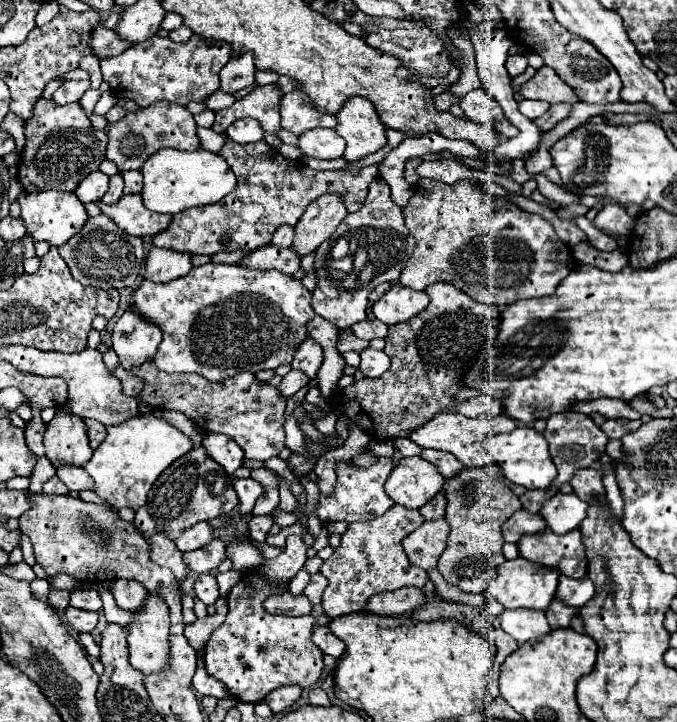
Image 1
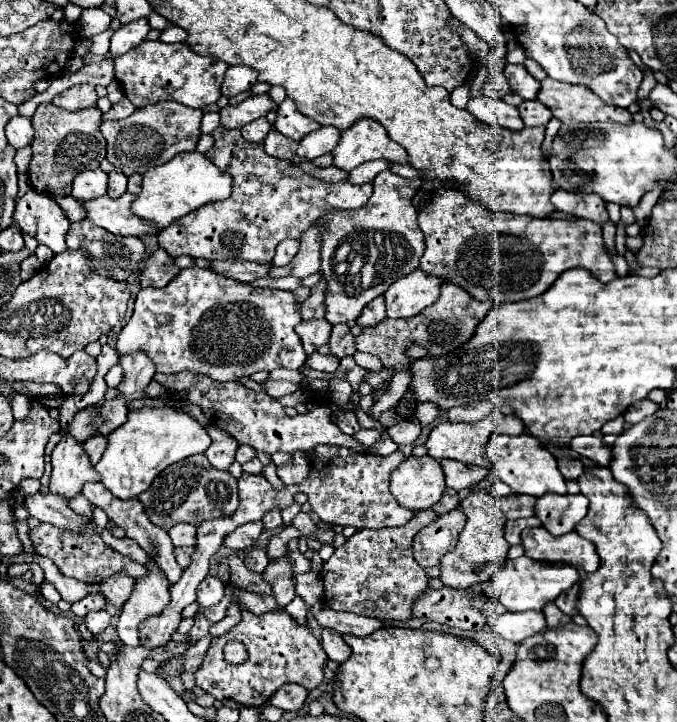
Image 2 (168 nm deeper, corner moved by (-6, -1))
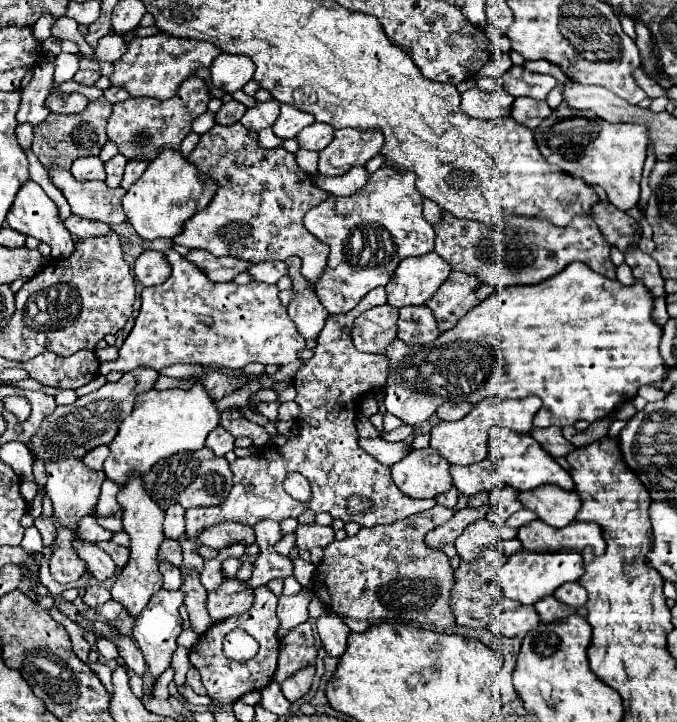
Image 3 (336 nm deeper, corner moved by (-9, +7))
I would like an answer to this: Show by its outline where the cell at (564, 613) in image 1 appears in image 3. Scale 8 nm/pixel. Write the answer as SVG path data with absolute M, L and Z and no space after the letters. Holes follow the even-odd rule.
M545 596L543 600L539 600L539 604L535 604L535 610L539 614L539 622L543 622L543 624L559 622L559 620L575 614L575 608L561 604L555 596Z

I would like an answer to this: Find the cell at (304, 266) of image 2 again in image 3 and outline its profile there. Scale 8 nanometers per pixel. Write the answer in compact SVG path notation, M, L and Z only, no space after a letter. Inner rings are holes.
M259 262L247 268L247 274L257 282L277 284L277 280L287 274L287 266L285 262Z

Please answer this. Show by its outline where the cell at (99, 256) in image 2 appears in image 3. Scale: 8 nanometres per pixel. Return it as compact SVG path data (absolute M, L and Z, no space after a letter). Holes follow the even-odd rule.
M69 216L65 222L63 222L63 226L71 232L71 234L75 234L75 236L79 236L79 238L89 238L89 236L105 236L111 228L107 226L107 224L103 224L103 222L95 222L95 220L87 220L87 218L81 218L81 216Z

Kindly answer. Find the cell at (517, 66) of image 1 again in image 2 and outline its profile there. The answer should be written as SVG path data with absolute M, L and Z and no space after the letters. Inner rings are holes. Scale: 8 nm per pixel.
M506 64L504 76L506 76L508 84L512 86L512 90L516 94L520 94L524 100L536 98L536 92L540 90L540 82L528 74L524 64Z

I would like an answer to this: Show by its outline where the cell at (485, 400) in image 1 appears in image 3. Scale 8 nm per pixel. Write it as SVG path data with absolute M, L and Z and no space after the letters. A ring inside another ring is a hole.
M451 402L451 404L443 404L443 406L439 406L437 416L439 416L439 420L455 422L455 420L463 418L471 408L473 408L473 404L469 404L469 402L459 402L459 404Z

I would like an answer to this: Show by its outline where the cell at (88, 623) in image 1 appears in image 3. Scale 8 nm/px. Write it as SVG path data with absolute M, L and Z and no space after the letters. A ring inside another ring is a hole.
M109 600L109 602L101 604L101 606L97 606L95 610L97 610L97 614L99 614L103 620L113 622L113 620L119 616L119 612L123 610L123 604L119 604L119 602L115 602L115 600Z

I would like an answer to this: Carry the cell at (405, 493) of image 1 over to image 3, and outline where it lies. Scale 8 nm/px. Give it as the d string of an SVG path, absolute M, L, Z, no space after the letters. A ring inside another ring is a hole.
M433 448L411 450L391 468L393 482L409 498L435 498L451 490L449 462Z

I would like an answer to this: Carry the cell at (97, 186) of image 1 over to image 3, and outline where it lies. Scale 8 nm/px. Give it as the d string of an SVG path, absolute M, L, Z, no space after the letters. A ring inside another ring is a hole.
M87 156L75 160L75 164L71 166L71 174L77 180L105 180L105 166L99 158Z

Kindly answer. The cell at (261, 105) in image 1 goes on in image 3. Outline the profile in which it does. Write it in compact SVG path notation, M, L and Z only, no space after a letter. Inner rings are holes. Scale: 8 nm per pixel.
M231 100L231 102L227 102L227 104L223 104L223 106L219 108L219 112L215 114L215 124L231 126L233 122L241 120L241 116L245 114L245 110L247 110L247 108L245 108L241 102Z

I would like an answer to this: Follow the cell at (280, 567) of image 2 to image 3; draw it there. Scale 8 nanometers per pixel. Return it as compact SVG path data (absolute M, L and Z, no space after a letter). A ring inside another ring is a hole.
M297 594L297 596L279 596L277 616L279 616L279 638L283 638L291 628L309 620L307 606L313 596Z

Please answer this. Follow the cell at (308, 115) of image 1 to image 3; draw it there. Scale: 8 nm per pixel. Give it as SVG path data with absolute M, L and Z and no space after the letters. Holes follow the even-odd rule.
M281 104L281 114L273 124L273 134L281 140L295 138L299 130L303 130L305 126L309 126L313 122L315 122L315 118L311 114L307 114L303 110L295 110L289 104Z

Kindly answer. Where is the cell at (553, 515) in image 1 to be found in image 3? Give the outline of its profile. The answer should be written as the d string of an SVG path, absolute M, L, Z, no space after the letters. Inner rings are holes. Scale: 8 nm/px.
M551 484L539 486L531 492L519 492L517 498L523 508L531 508L531 512L535 512L539 520L555 528L571 524L581 508L581 500L573 490L567 492Z

